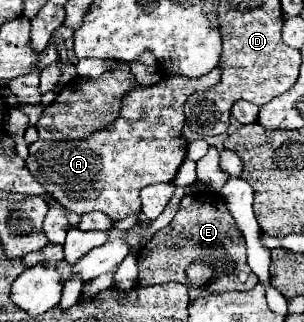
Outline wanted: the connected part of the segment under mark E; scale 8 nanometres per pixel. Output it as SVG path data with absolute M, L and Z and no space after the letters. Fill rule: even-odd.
M211 192L185 195L181 200L181 208L171 220L171 224L159 230L153 236L151 244L137 254L137 264L139 264L139 284L151 286L151 284L163 284L171 280L183 282L189 288L191 300L195 300L197 296L205 292L215 292L215 290L245 290L247 292L259 284L257 276L247 264L245 238L241 230L237 228L223 198ZM195 258L201 258L215 272L213 284L209 284L209 288L189 288L185 280L185 270Z

